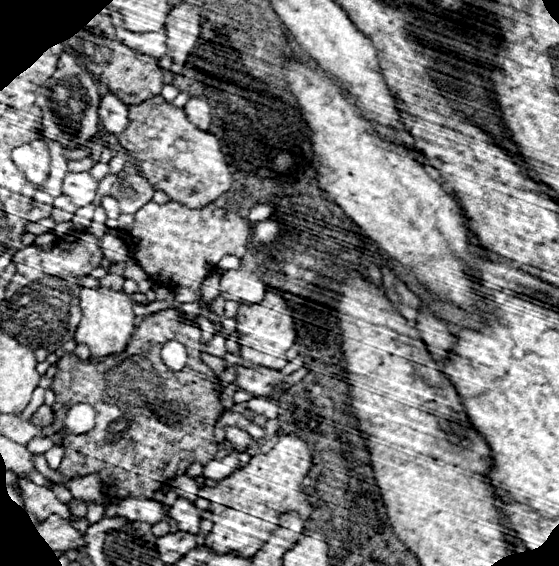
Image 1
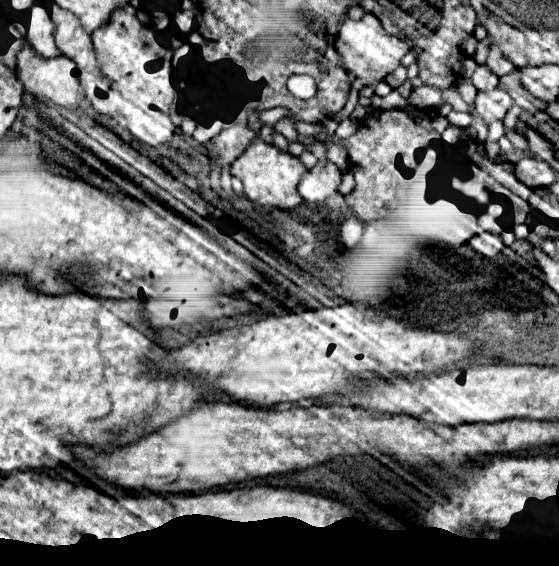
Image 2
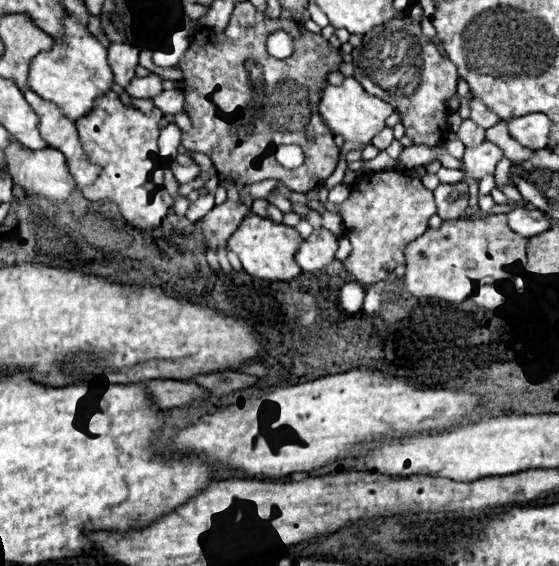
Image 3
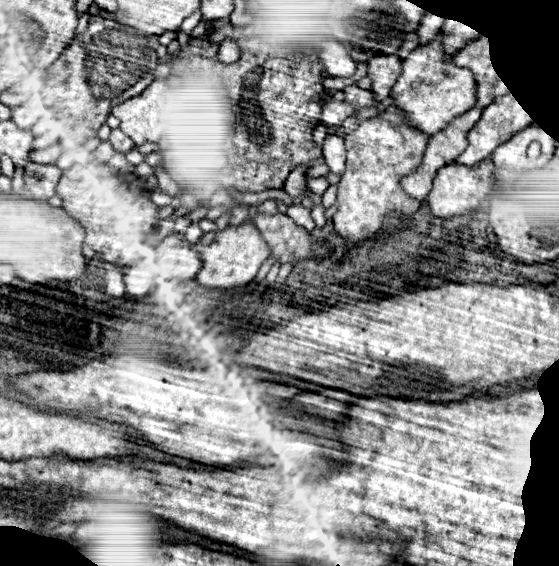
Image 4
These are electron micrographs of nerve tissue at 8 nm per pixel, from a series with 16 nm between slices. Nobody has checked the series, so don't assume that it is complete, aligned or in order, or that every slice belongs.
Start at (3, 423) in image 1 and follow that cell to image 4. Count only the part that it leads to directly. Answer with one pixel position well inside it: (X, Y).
(216, 0)

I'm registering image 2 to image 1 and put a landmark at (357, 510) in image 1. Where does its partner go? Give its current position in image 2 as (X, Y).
(70, 150)

